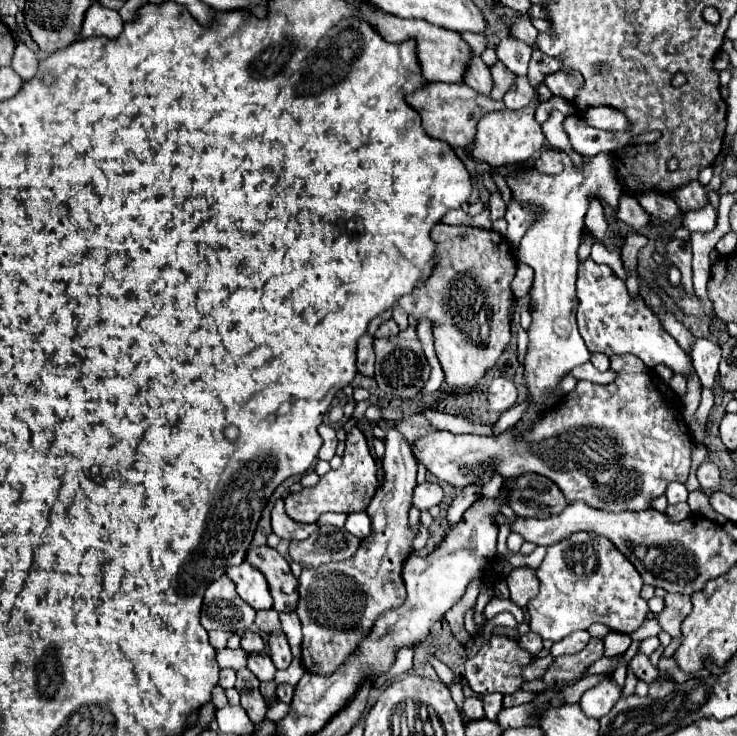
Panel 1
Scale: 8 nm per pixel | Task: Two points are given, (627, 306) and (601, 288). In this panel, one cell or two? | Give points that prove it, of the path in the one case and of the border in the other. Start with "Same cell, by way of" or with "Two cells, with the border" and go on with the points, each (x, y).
Same cell, by way of (614, 295)

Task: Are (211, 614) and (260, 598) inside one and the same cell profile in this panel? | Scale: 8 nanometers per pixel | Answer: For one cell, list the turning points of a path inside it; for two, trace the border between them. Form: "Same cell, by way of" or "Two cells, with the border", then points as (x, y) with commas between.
Two cells, with the border (226, 573), (234, 581), (235, 591), (238, 591), (239, 599), (242, 599), (243, 603), (248, 603), (252, 608), (254, 608), (255, 611), (257, 611)

